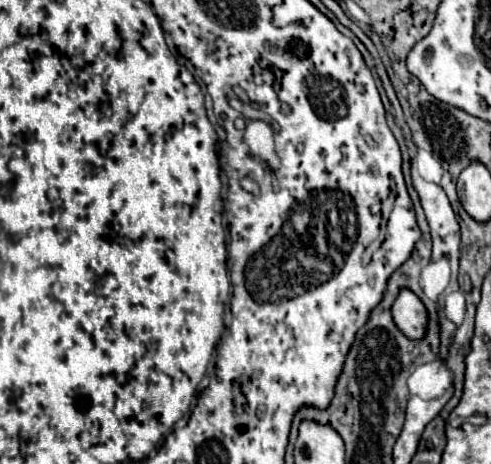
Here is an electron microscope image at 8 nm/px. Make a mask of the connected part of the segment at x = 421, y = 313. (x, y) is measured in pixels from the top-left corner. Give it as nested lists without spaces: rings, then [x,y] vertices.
[[[399,289],[399,295],[395,297],[391,305],[391,315],[395,325],[409,337],[409,339],[421,339],[425,335],[425,321],[427,321],[427,311],[421,299],[409,291],[409,289]]]

